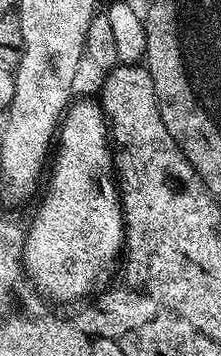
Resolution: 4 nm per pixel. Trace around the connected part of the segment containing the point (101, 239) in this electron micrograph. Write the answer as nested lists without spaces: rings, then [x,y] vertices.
[[[82,99],[79,103],[78,100],[71,102],[67,107],[56,135],[56,154],[52,159],[52,167],[53,163],[54,172],[50,175],[46,196],[25,232],[21,261],[27,276],[35,280],[42,279],[43,285],[60,302],[74,303],[85,295],[95,294],[94,286],[105,277],[106,270],[117,259],[119,262],[126,242],[126,221],[122,217],[122,196],[116,182],[112,136],[101,102]]]

